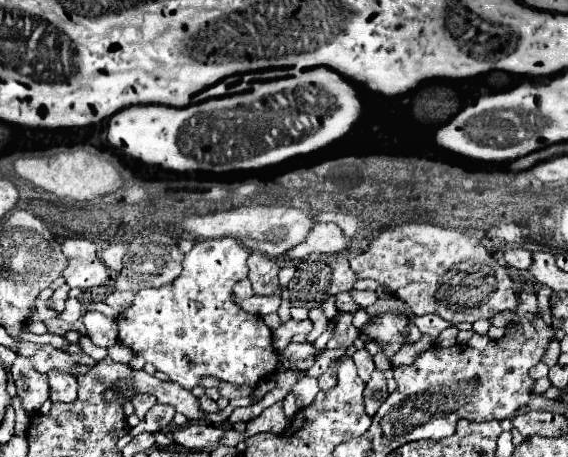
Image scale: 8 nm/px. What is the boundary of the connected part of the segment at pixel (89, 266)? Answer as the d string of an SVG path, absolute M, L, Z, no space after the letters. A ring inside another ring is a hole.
M65 239L61 243L63 253L69 257L69 267L63 271L63 277L69 287L89 289L101 285L109 273L107 267L97 259L95 243L89 239Z

